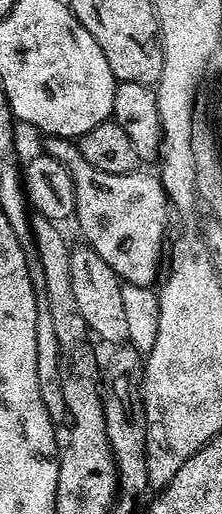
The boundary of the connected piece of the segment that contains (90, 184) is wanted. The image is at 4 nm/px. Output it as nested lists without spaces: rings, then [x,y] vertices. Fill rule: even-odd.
[[[68,138],[45,139],[45,153],[51,154],[72,176],[76,184],[76,208],[74,218],[82,229],[85,245],[89,246],[118,274],[123,283],[132,286],[153,287],[159,281],[158,265],[163,265],[162,237],[166,234],[166,210],[168,199],[157,173],[145,174],[142,168],[131,174],[100,172],[92,168]]]

